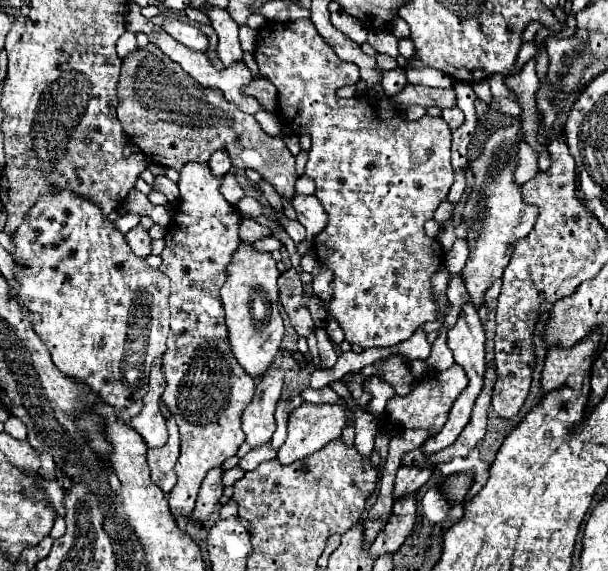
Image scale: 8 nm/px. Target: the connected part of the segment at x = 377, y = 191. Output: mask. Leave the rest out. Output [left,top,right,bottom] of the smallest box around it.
[254,19,454,347]

